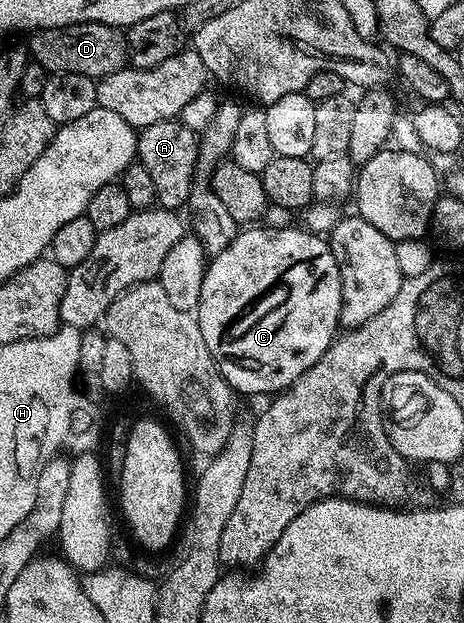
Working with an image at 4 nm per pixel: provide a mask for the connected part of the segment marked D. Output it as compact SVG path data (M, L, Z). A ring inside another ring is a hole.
M83 22L53 30L38 30L26 42L31 61L42 64L49 74L78 72L78 76L90 76L97 80L110 72L125 69L129 61L128 39L125 31L118 26L107 26L97 22Z

